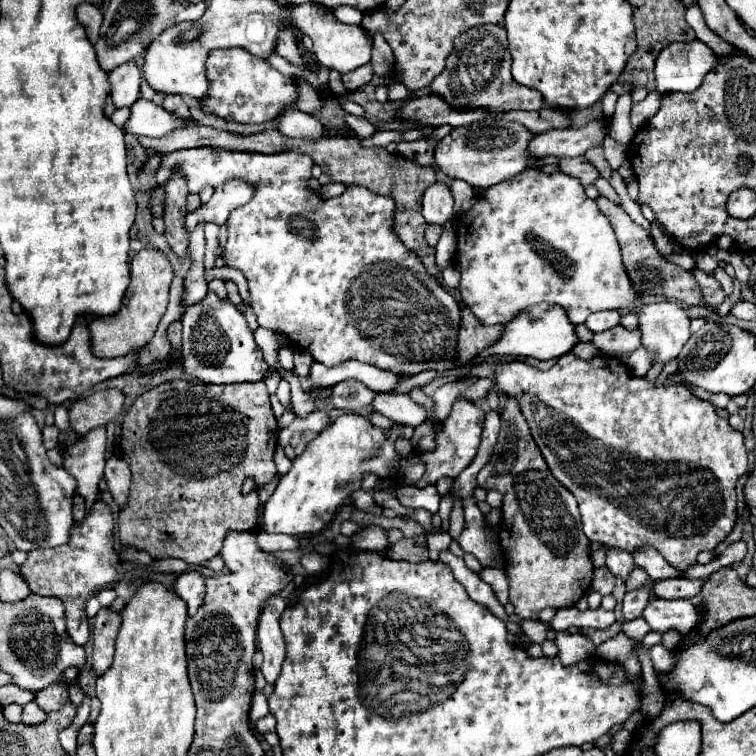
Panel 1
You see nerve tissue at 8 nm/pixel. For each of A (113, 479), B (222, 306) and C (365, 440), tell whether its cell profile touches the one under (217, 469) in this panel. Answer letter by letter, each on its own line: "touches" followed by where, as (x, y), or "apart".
A: touches (130, 478)
B: touches (231, 383)
C: touches (259, 516)

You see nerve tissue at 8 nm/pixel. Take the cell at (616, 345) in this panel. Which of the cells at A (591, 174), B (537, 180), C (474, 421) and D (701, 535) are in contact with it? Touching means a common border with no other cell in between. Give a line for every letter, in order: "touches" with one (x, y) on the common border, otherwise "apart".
A: apart
B: touches (640, 336)
C: apart
D: touches (612, 356)

